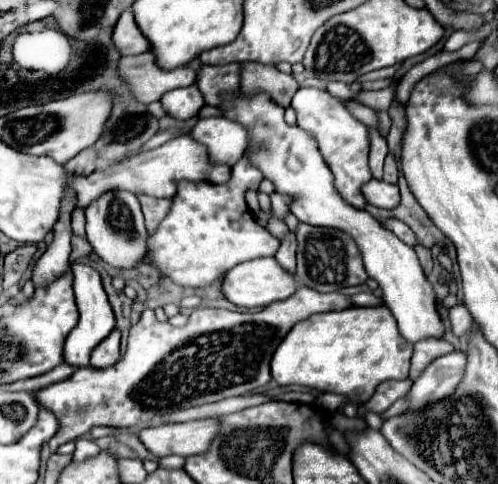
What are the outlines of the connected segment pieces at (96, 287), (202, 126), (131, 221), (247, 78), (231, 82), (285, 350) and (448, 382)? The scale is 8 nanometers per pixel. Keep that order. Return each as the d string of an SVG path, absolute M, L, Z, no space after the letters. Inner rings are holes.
M79 262L71 264L71 272L73 272L73 292L75 292L77 308L79 308L79 324L67 336L63 356L65 356L67 364L83 368L83 366L89 364L91 350L115 328L115 316L113 316L111 304L107 300L107 294L103 290L99 272L95 268L91 268L91 266L85 266L85 264L79 264Z
M199 118L197 124L189 132L191 138L195 138L199 144L207 146L209 160L213 164L227 164L235 166L233 154L243 154L247 146L247 130L231 122L227 118Z
M111 190L101 194L97 202L85 210L87 216L87 240L91 248L111 266L129 268L143 258L145 252L145 224L139 208L139 200L135 194L127 194L127 190Z
M243 62L241 64L241 90L245 94L253 94L265 90L271 98L281 104L289 106L295 90L299 90L297 80L291 74L279 72L275 66L263 66L259 62Z
M203 64L197 72L195 82L205 98L205 104L219 106L219 92L239 90L239 64L227 66L207 66Z
M365 296L365 306L341 312L313 314L297 322L277 346L271 358L271 376L279 386L299 384L345 396L351 404L367 402L375 388L385 380L405 380L409 376L409 360L413 344L407 342L395 324L395 316L375 296ZM321 386L337 386L321 388Z
M447 354L433 360L411 386L409 408L423 408L439 398L449 396L465 370L465 354Z

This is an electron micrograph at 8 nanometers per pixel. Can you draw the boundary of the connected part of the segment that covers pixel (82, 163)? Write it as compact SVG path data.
M93 148L83 150L79 156L71 158L65 164L65 170L71 174L91 174L95 168L97 168L97 154Z

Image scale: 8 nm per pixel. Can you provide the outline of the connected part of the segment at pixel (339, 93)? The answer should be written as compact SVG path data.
M329 82L327 84L327 92L331 94L331 96L337 96L337 98L353 98L353 92L351 92L351 88L347 86L347 84L341 84L341 82Z

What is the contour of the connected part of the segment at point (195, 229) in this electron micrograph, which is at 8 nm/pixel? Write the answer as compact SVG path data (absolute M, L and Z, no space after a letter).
M187 180L179 182L167 218L163 218L163 222L157 226L155 234L147 236L145 258L151 262L151 266L159 270L161 276L173 280L183 288L207 288L215 280L223 278L239 262L261 256L275 256L279 240L255 222L253 212L241 202L241 196L245 196L245 192L231 192L229 186L209 182L187 182Z

